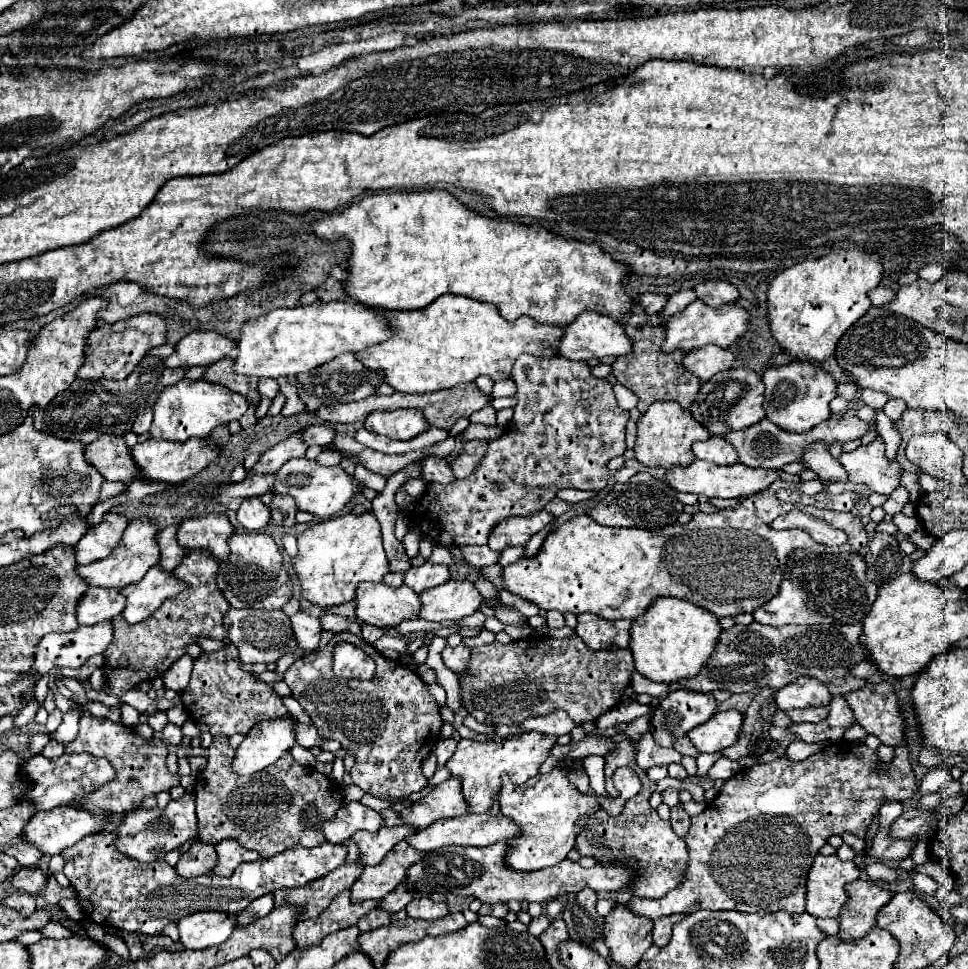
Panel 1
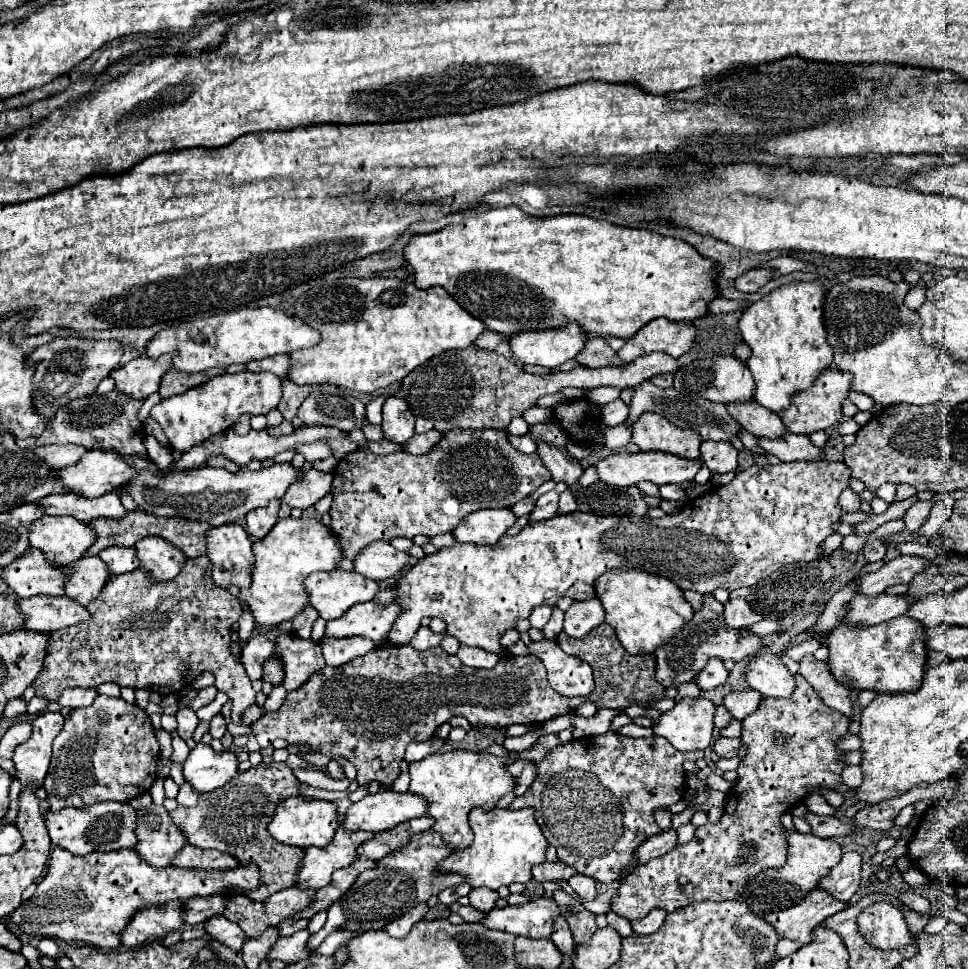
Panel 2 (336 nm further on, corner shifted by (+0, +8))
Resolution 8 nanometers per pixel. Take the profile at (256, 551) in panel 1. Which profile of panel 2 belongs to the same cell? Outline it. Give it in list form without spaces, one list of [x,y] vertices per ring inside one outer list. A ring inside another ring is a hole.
[[[226,523],[212,527],[206,537],[206,555],[212,561],[212,579],[218,587],[236,585],[248,589],[252,585],[254,553],[252,541],[242,525]]]

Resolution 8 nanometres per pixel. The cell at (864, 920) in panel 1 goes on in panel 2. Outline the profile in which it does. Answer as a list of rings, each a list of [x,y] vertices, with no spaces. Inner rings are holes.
[[[816,887],[812,895],[808,895],[802,903],[776,911],[776,913],[766,913],[764,919],[774,925],[774,929],[784,937],[784,939],[796,939],[802,945],[812,941],[812,931],[820,923],[824,923],[830,915],[846,909],[848,903],[838,901],[830,893],[826,893],[822,887]]]

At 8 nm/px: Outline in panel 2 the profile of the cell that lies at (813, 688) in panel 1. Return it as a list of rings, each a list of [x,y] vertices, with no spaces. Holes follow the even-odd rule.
[[[762,653],[748,663],[746,681],[764,697],[790,697],[796,689],[794,673],[772,653]]]

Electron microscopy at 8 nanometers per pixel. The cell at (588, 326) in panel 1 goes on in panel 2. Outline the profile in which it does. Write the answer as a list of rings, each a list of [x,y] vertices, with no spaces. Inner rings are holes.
[[[570,321],[564,327],[544,329],[544,331],[522,331],[512,337],[510,349],[514,359],[524,365],[540,365],[554,369],[570,359],[574,359],[586,345],[586,331]]]

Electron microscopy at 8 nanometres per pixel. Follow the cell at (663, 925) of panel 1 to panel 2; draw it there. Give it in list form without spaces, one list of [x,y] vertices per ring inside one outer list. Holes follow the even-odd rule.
[[[652,909],[646,917],[642,917],[638,921],[632,921],[632,927],[638,935],[650,935],[650,933],[660,929],[660,925],[664,923],[664,917],[666,917],[664,909]]]

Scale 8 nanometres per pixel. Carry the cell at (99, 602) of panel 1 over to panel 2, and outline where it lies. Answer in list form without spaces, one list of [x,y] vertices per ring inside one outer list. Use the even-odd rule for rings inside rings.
[[[66,595],[26,597],[26,599],[18,599],[18,605],[26,615],[24,629],[42,631],[42,633],[52,633],[56,629],[72,627],[92,617],[84,605],[72,601]]]

